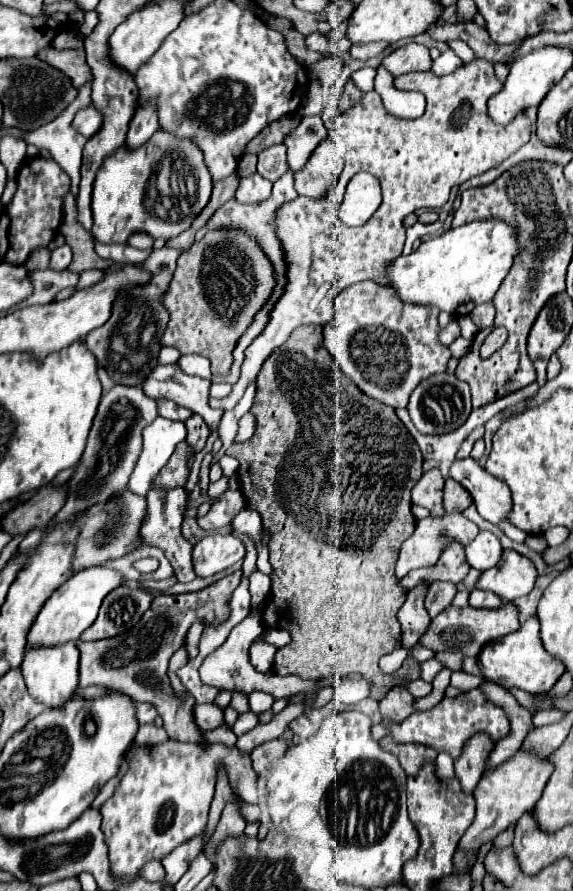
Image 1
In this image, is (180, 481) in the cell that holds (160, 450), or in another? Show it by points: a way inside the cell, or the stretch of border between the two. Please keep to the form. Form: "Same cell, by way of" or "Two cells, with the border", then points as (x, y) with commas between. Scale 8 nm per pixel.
Two cells, with the border (152, 487), (154, 478), (166, 466), (166, 462), (174, 453), (177, 445), (185, 441)

